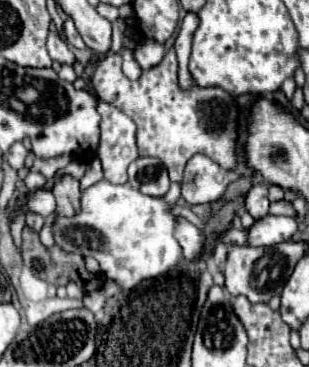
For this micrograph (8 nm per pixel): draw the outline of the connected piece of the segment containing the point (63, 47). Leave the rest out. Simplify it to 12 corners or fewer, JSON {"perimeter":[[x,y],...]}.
{"perimeter":[[54,33],[48,53],[58,63],[76,63],[72,49]]}

